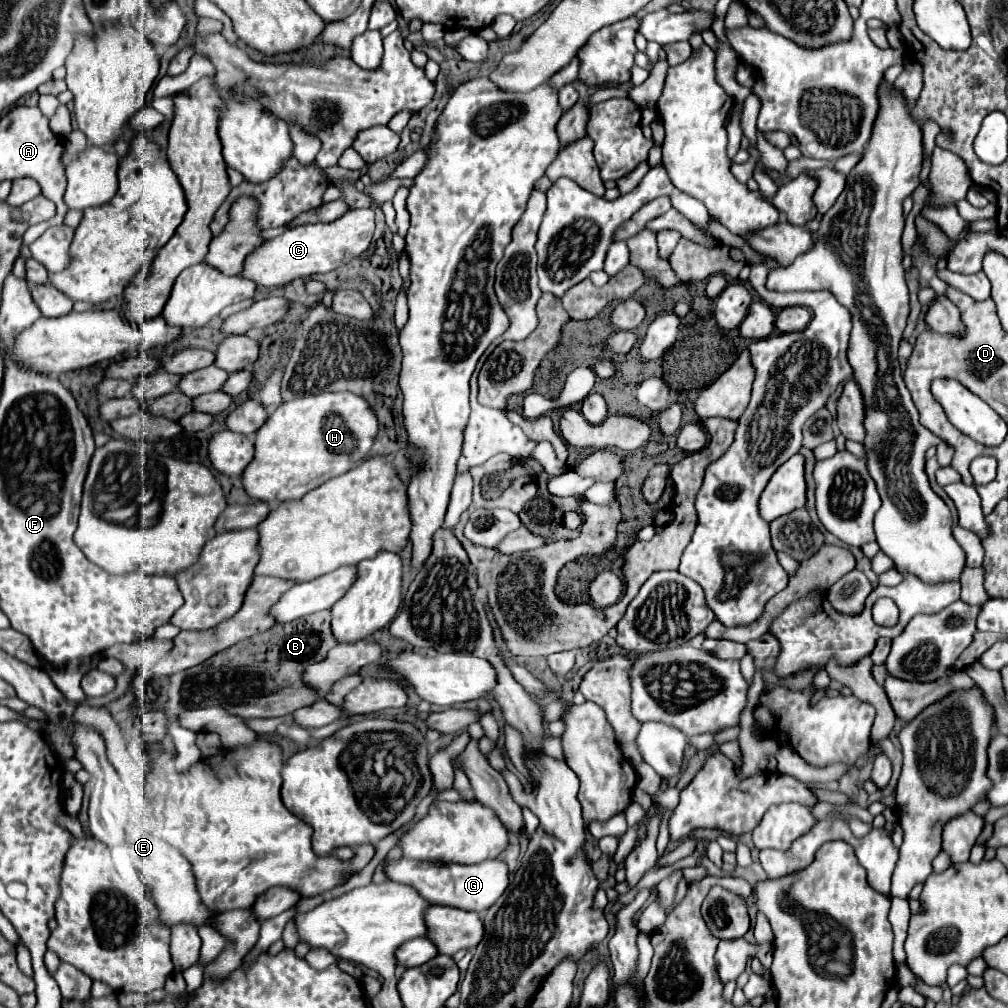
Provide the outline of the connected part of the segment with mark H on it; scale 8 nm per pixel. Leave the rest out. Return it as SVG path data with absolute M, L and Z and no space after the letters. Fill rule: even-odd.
M321 392L315 396L303 396L285 402L265 420L265 424L255 434L255 456L241 474L243 490L249 498L261 502L299 500L309 490L325 484L333 476L345 474L355 464L359 464L373 446L377 430L379 422L377 416L371 412L369 404L361 396L355 396L351 392L335 392L335 394Z

